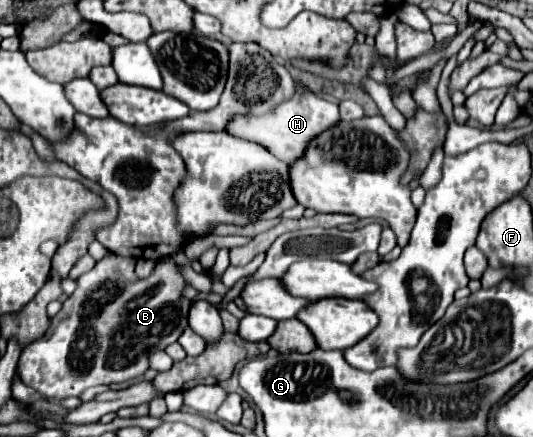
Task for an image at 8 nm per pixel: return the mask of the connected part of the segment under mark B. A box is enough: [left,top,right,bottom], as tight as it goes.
[18,254,192,400]

